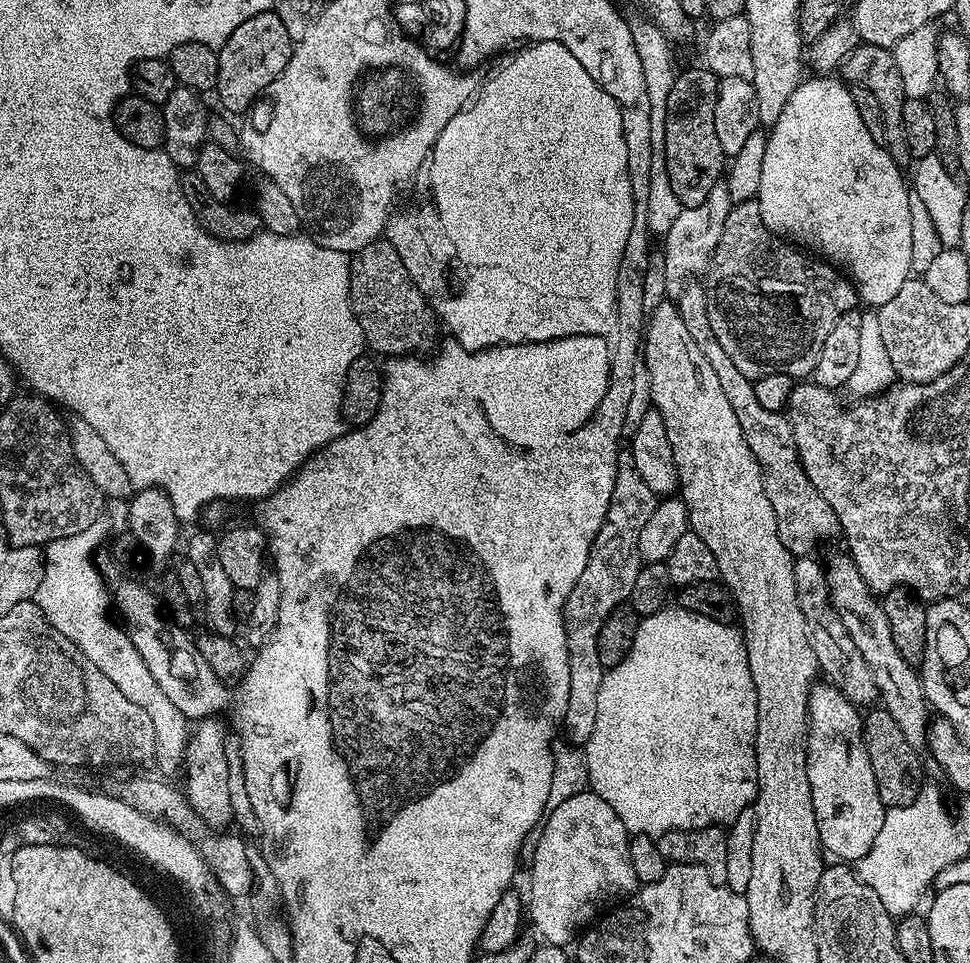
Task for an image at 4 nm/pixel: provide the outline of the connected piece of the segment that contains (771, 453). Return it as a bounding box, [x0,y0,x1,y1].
[678,282,838,558]

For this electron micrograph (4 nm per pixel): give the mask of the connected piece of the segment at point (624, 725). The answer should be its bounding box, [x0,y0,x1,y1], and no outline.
[582,606,758,838]

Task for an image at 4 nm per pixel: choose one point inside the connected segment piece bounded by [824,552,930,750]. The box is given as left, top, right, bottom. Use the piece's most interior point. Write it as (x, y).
(900, 691)

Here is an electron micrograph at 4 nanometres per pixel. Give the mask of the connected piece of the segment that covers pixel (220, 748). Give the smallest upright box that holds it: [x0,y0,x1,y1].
[184,714,235,832]

